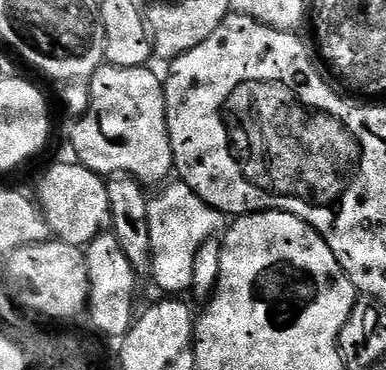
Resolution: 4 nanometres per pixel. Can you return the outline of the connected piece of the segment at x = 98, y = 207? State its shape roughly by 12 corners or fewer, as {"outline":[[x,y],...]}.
{"outline":[[54,163],[36,206],[57,242],[82,249],[110,218],[107,180]]}

